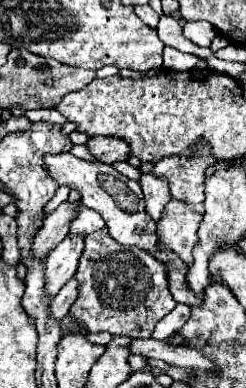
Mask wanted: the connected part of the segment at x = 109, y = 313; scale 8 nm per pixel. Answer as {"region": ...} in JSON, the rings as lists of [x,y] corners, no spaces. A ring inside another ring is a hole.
{"region":[[[104,229],[84,237],[84,251],[78,263],[78,299],[70,307],[70,319],[82,323],[86,331],[108,331],[126,337],[152,337],[154,323],[176,307],[168,287],[168,267],[140,247],[124,253],[116,239]]]}

